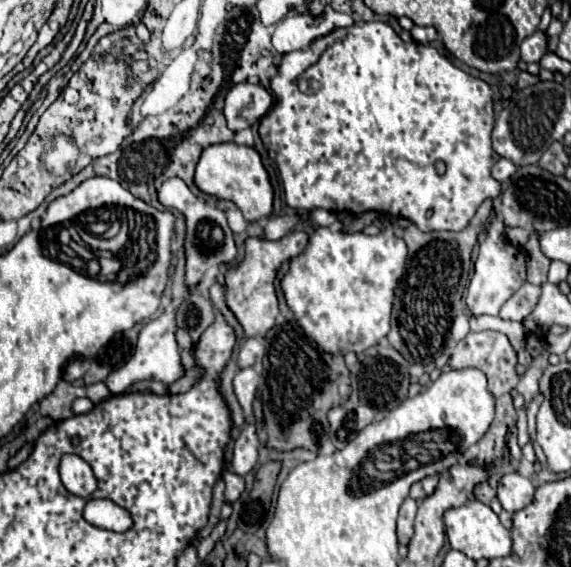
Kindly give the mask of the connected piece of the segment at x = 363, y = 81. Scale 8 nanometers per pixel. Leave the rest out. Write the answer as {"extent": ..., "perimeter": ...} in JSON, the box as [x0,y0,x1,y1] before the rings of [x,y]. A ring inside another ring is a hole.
{"extent":[260,21,500,231],"perimeter":[[[382,21],[372,23],[354,23],[348,29],[336,29],[330,35],[314,41],[306,51],[292,51],[282,57],[278,67],[278,75],[272,79],[272,91],[276,95],[274,109],[260,121],[260,137],[266,149],[276,151],[276,165],[284,183],[284,197],[292,209],[312,211],[326,209],[332,213],[352,211],[354,215],[364,211],[378,211],[390,217],[404,217],[412,221],[422,231],[462,231],[480,203],[484,199],[494,199],[500,195],[500,183],[490,175],[492,165],[500,159],[492,149],[492,127],[494,127],[494,107],[492,107],[492,91],[488,83],[482,79],[474,79],[464,73],[456,65],[452,65],[444,55],[440,55],[432,45],[416,45],[404,43],[390,25]],[[442,159],[446,163],[444,175],[436,173],[434,163]]]}

